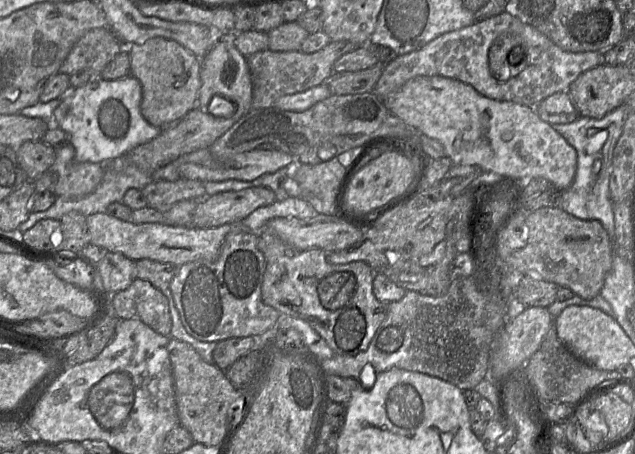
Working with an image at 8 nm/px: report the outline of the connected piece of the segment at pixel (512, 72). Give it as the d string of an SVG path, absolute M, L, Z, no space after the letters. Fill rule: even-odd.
M502 34L488 52L489 69L499 81L506 81L522 72L527 65L527 49L517 35Z

